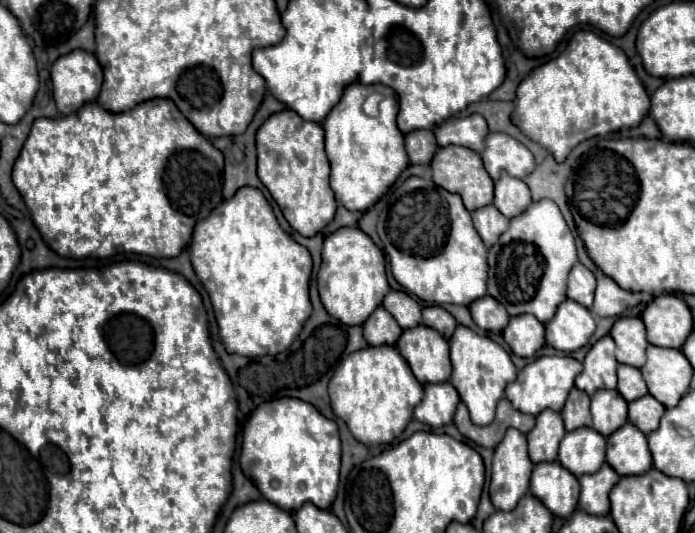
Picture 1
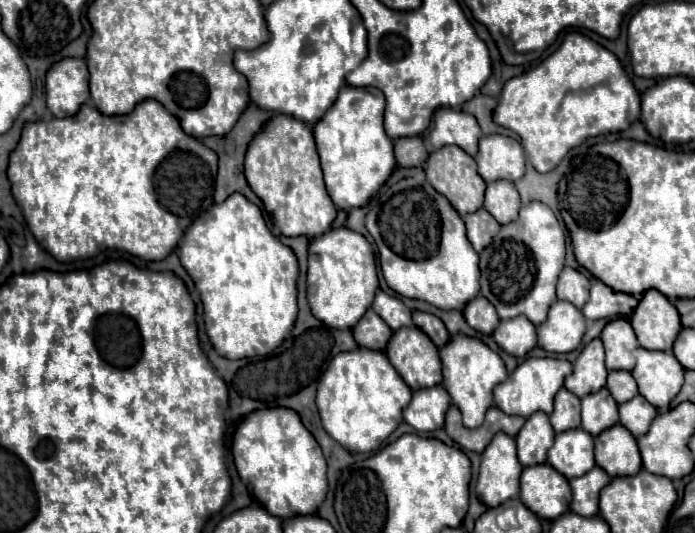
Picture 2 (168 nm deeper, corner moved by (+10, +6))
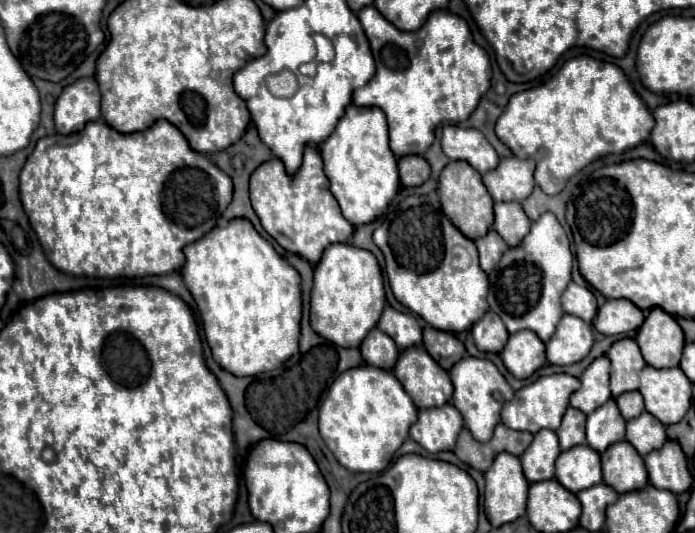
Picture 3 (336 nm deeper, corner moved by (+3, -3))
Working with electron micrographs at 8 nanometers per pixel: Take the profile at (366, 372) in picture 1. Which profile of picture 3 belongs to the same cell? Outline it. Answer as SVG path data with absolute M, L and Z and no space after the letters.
M373 365L347 369L333 383L319 407L319 433L337 461L349 471L379 473L389 467L395 451L401 447L407 429L415 423L417 409L395 375Z

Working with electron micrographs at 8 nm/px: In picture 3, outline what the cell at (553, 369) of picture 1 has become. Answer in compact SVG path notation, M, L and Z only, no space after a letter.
M555 373L555 375L545 375L539 377L537 381L521 387L515 397L503 405L501 411L501 421L517 431L531 431L537 433L539 429L557 429L561 425L561 417L569 405L569 397L573 391L579 389L579 379L567 373Z

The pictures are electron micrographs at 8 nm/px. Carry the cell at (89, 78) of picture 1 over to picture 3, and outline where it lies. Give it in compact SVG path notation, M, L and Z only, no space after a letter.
M81 77L67 85L55 103L55 127L59 133L69 135L81 131L89 121L97 121L99 113L99 87L95 77Z

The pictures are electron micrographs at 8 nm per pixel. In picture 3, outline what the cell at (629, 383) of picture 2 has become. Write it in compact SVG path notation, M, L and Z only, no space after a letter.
M631 391L631 393L621 393L619 397L615 397L615 403L621 409L621 415L625 419L633 419L639 413L643 413L645 405L643 405L643 397L639 391Z

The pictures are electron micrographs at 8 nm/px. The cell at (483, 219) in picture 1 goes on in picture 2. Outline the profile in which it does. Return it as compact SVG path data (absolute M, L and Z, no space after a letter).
M480 208L474 214L464 216L464 224L468 230L468 240L476 252L482 252L500 230L500 224L492 220L492 216L484 208Z

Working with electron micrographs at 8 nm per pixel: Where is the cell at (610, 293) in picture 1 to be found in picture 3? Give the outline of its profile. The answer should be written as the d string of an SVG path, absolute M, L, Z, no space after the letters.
M607 299L599 307L599 311L593 319L593 325L603 335L619 335L619 333L639 329L639 325L643 321L645 321L645 313L637 305L633 305L631 301Z

